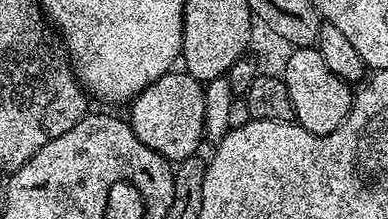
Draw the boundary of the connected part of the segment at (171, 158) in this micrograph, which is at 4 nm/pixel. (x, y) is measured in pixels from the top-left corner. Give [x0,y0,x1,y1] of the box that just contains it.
[127,72,206,164]

